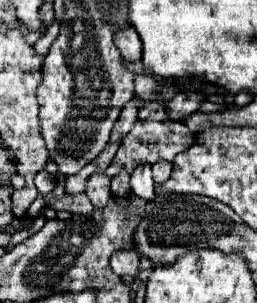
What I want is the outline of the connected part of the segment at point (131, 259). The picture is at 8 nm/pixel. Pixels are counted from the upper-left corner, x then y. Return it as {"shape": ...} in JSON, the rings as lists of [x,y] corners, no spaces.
{"shape":[[[120,250],[116,254],[112,254],[110,258],[110,266],[118,276],[130,274],[130,276],[138,276],[140,274],[140,266],[138,266],[140,258],[138,254],[134,254],[134,250]]]}

